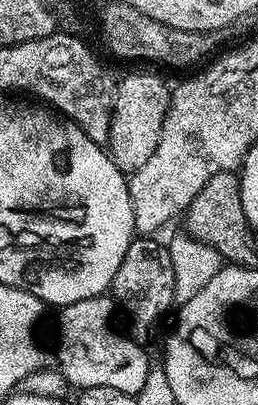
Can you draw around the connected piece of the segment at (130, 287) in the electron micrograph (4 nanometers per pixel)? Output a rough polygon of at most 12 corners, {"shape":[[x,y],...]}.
{"shape":[[136,238],[111,295],[140,324],[175,301],[171,254]]}

